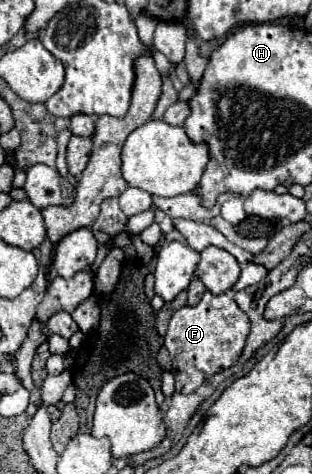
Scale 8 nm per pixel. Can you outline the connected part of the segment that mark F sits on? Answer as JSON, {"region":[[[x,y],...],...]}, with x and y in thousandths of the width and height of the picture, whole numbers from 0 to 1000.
{"region":[[[657,614],[651,631],[625,648],[587,648],[561,656],[529,711],[529,732],[554,762],[548,787],[567,804],[561,825],[587,833],[619,829],[638,812],[657,808],[657,800],[753,770],[785,732],[798,690],[798,669],[766,652],[734,618],[683,622]]]}

